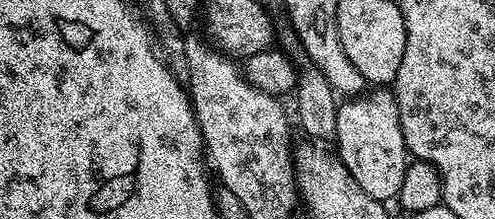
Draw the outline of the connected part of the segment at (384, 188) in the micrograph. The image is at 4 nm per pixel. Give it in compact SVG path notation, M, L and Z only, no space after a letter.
M369 90L346 99L338 107L335 152L341 157L343 166L347 166L351 178L363 186L367 195L382 202L396 198L411 157L405 146L397 100L392 91Z

